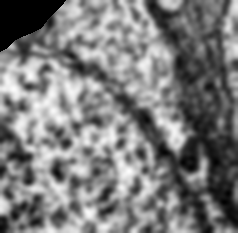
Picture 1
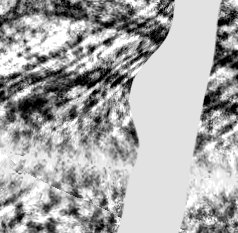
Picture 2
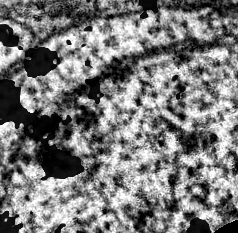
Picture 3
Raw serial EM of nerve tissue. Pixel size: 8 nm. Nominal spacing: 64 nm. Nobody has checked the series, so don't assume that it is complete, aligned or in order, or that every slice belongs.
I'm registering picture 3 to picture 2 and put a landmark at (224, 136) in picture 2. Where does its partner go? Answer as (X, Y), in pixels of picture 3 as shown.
(228, 71)

